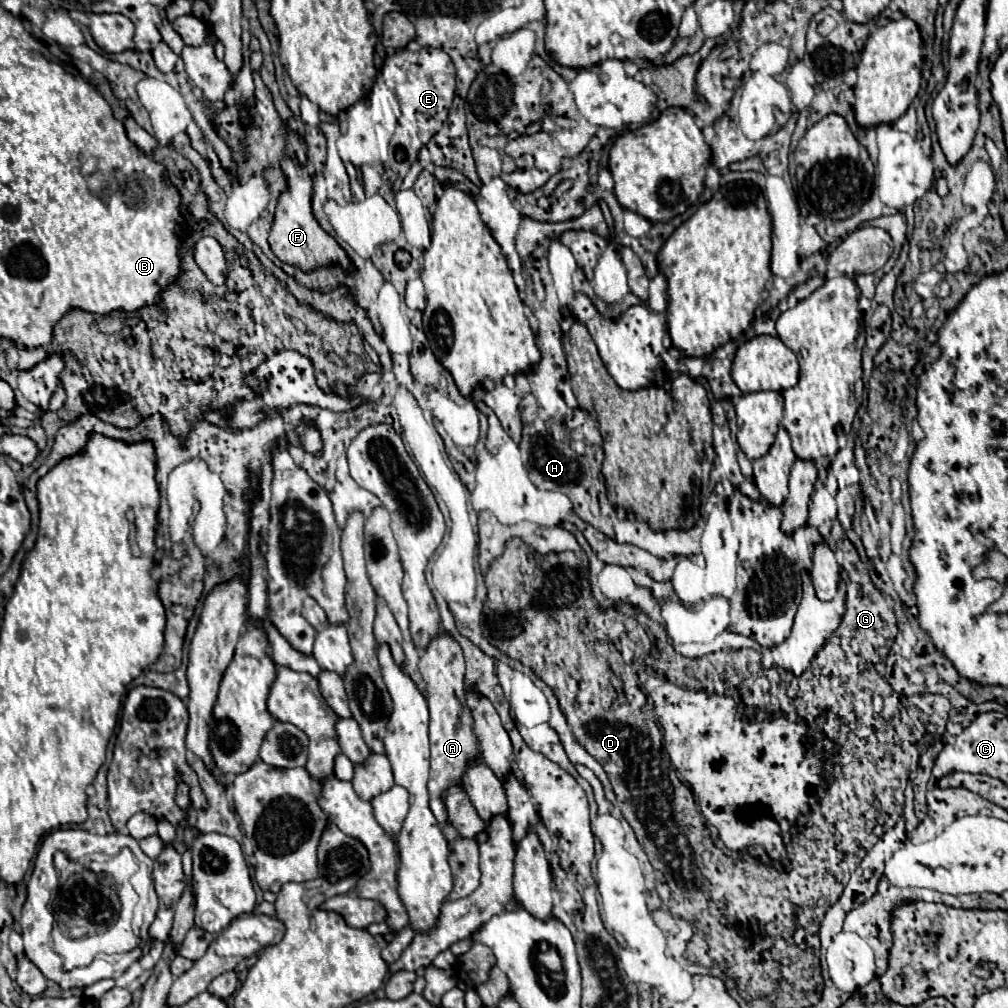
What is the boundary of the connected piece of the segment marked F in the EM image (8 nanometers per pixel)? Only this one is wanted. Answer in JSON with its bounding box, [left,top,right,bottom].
[269,158,349,272]

